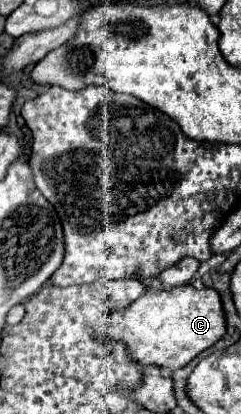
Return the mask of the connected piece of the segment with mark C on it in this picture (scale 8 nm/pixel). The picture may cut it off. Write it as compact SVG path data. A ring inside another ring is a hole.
M183 285L163 289L161 293L145 293L127 309L111 313L99 337L123 341L131 357L141 365L155 365L175 371L217 343L225 335L225 329L225 311L219 293L207 287L199 291L193 285Z

